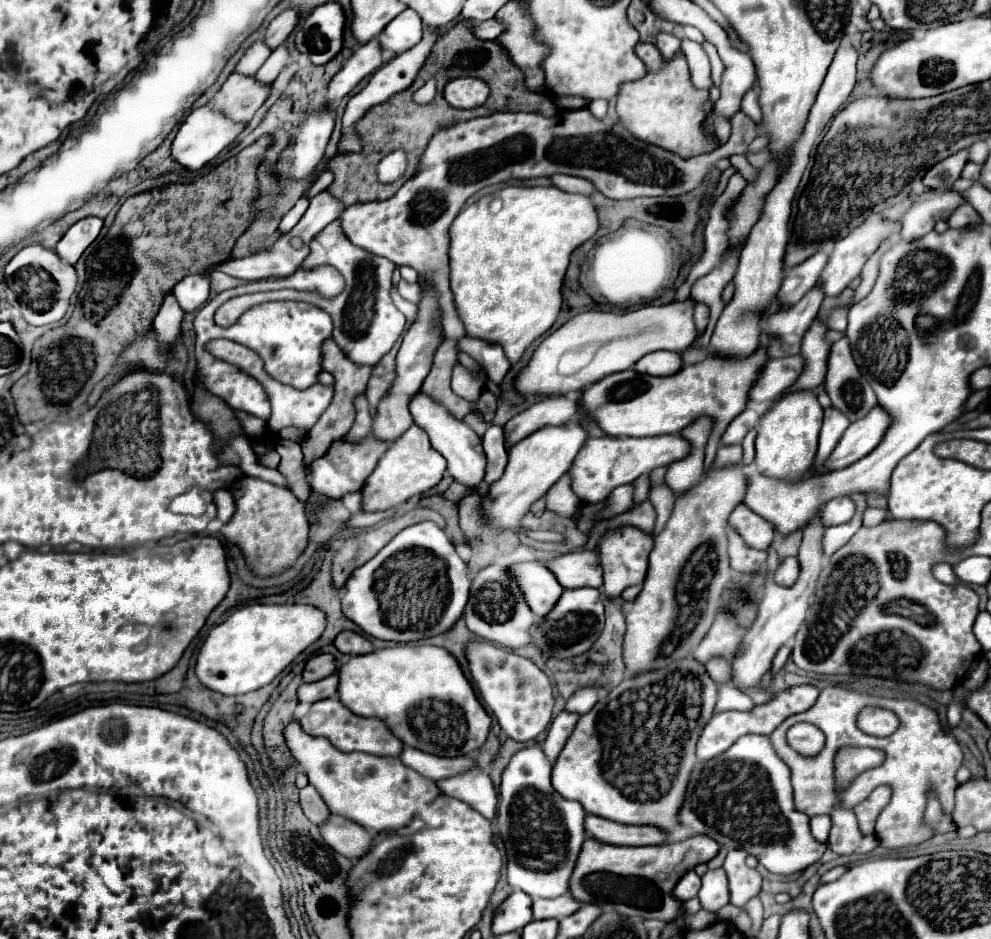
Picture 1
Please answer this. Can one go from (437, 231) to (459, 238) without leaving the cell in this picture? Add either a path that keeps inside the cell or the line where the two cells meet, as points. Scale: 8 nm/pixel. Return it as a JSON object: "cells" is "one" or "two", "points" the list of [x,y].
{"cells":"two","points":[[457,217],[450,225],[448,231],[449,247],[447,254],[449,259],[449,286],[453,293],[458,317],[460,318]]}

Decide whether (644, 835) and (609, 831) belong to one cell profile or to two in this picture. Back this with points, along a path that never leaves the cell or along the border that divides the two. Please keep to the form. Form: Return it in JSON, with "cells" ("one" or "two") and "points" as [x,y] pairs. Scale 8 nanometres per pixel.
{"cells":"one","points":[[627,838]]}

